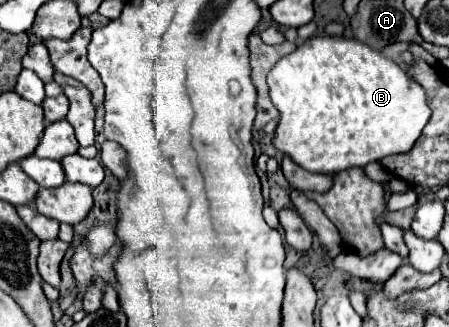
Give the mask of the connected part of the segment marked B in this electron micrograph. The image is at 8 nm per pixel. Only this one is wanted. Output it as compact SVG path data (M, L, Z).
M312 36L292 54L284 56L268 74L270 100L280 112L274 146L310 172L338 174L342 170L376 162L390 154L408 152L430 120L424 88L396 62L368 44L346 36Z

